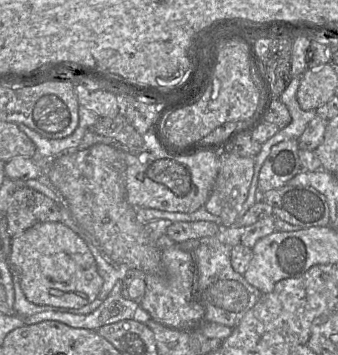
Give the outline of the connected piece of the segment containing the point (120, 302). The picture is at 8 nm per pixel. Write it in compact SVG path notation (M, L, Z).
M118 280L108 297L90 314L76 315L62 312L42 312L42 315L27 319L26 325L33 325L43 321L58 321L74 328L97 331L105 325L134 319L137 308L137 302L122 296L122 281Z

